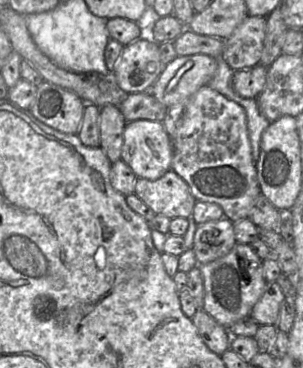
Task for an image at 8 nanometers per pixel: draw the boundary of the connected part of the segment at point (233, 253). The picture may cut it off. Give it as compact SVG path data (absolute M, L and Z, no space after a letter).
M237 242L225 256L207 264L197 265L200 267L204 281L203 310L226 328L230 328L240 319L250 315L267 283L263 274L262 261L249 244Z

